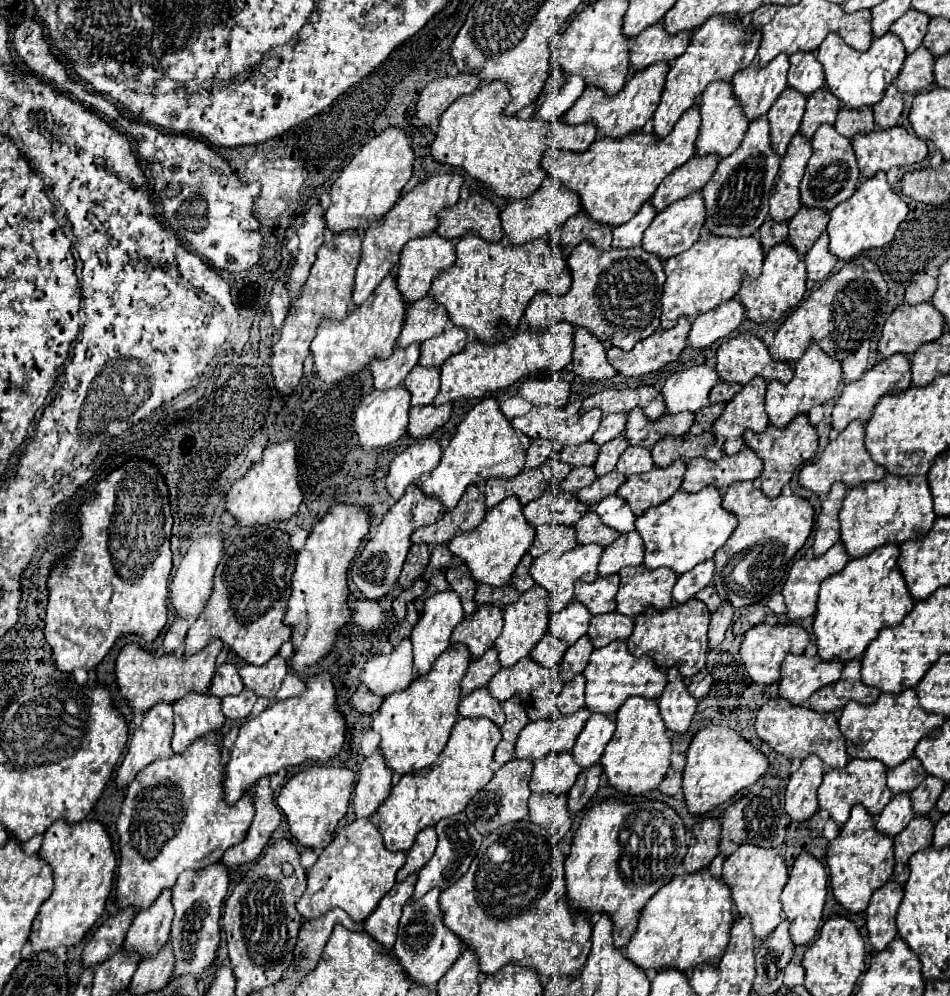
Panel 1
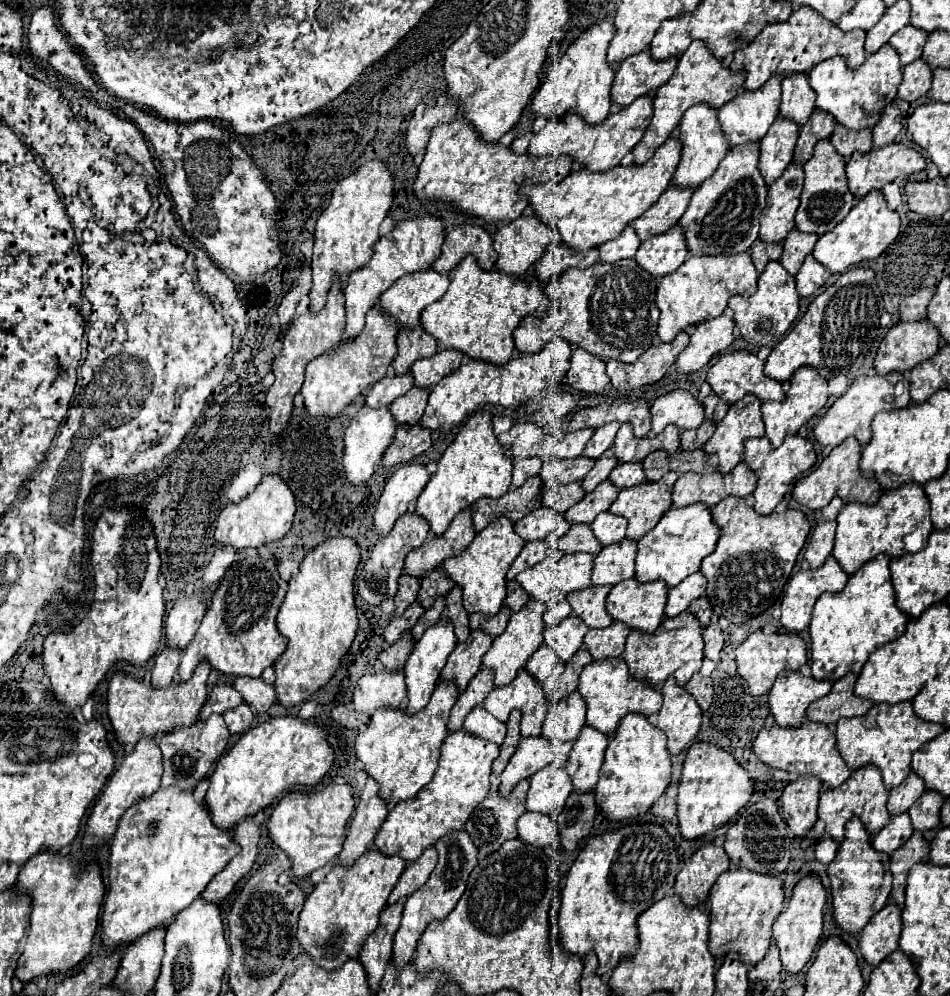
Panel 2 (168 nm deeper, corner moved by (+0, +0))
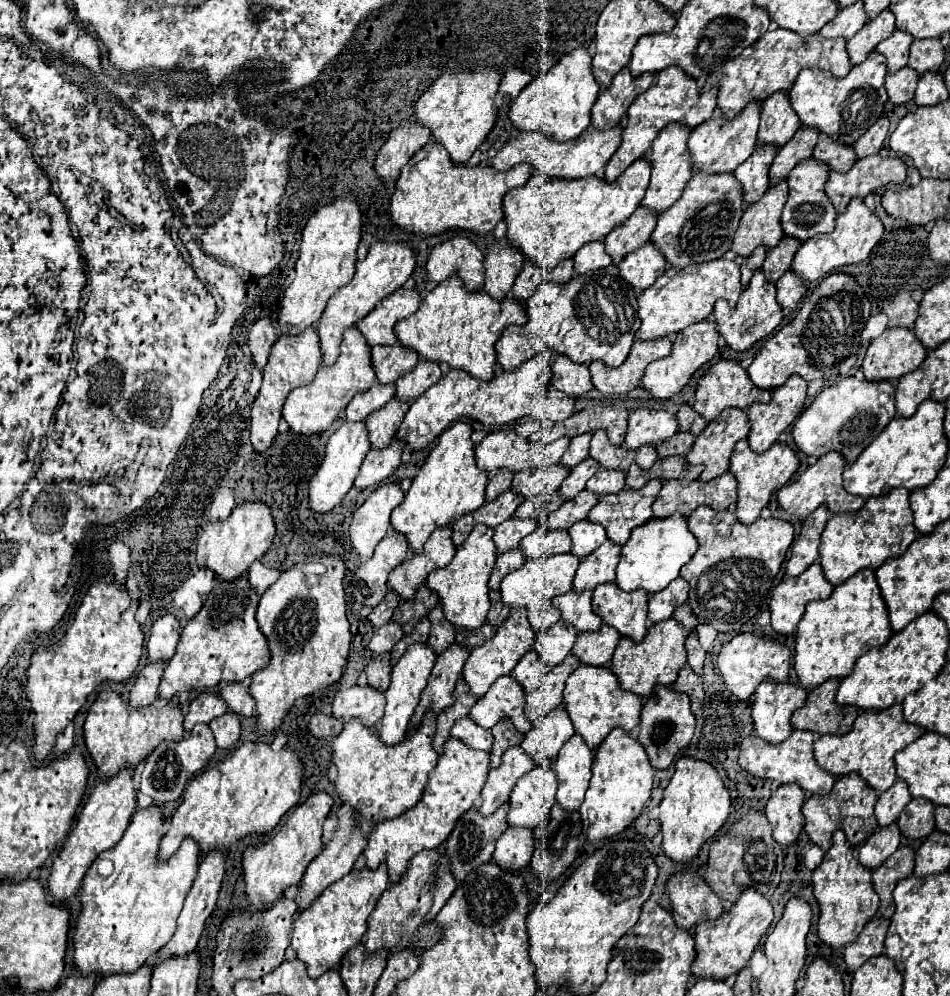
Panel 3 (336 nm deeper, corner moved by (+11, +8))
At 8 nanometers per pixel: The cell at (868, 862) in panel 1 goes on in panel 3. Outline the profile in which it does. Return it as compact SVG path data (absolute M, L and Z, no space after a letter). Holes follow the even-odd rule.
M835 830L833 846L825 852L821 866L813 870L813 896L819 904L817 934L831 948L841 948L855 942L879 908L879 896L873 890L871 870L859 864L855 848L849 846L845 832L841 830Z

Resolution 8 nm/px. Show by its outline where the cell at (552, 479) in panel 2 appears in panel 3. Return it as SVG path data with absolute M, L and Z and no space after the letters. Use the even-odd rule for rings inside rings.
M561 464L537 468L537 470L525 470L513 478L511 492L521 494L523 498L537 496L537 494L551 494L561 486L567 474L569 470L565 470Z

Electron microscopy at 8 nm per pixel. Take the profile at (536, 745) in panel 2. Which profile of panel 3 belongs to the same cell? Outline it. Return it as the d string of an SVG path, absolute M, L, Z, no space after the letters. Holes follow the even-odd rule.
M513 746L503 754L503 764L489 772L489 778L481 792L479 812L491 816L501 804L509 800L515 782L535 766L533 758L525 754L521 746Z

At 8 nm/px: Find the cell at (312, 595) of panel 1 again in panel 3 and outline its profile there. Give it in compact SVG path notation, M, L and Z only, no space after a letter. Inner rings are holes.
M319 556L305 561L299 568L293 566L289 572L283 572L279 580L261 596L255 618L257 618L259 630L267 638L271 658L269 658L267 668L251 676L251 684L249 684L249 692L257 702L257 734L259 736L269 736L275 730L279 730L287 712L291 710L297 698L305 698L313 692L319 692L335 684L341 678L343 668L347 664L349 646L351 646L343 576L345 576L343 562L339 562L333 556Z

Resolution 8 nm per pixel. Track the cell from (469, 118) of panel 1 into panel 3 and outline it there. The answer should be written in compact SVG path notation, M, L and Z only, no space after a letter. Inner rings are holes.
M431 140L401 170L401 178L397 180L389 206L391 222L407 234L421 238L439 236L447 230L487 234L497 226L499 220L503 220L501 206L505 192L523 186L531 174L533 168L529 164L517 164L509 172L495 172L489 166L457 166L451 162L445 148Z

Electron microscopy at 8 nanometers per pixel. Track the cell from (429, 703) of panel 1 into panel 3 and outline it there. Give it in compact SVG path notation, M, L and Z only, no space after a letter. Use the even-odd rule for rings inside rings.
M427 712L421 726L409 738L395 746L385 746L359 720L349 720L343 726L341 734L333 738L331 762L337 766L337 778L333 780L333 786L337 790L339 800L343 804L349 804L349 808L357 812L357 826L375 826L377 822L397 818L421 800L429 772L439 760L439 754L431 746L433 732L435 714Z

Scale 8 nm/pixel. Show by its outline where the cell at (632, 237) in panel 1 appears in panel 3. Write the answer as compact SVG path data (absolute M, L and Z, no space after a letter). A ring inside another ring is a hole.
M591 242L585 244L581 248L581 252L577 252L573 256L573 270L575 274L585 274L585 272L593 272L599 268L605 268L611 264L611 258L605 254L605 246L603 242Z

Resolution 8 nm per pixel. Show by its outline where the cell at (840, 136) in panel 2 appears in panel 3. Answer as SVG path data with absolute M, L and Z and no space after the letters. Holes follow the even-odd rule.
M821 138L815 146L813 158L817 162L827 164L829 170L843 174L843 172L849 172L851 164L855 162L855 152L853 152L851 146L841 146L841 144L835 144L829 138Z

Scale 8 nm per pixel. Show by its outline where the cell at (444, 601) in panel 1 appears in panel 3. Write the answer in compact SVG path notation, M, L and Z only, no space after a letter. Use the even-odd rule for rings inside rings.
M413 644L407 648L407 652L401 656L401 660L395 664L393 672L391 672L391 684L385 692L385 698L387 698L387 706L385 706L385 716L377 728L379 732L379 738L383 744L387 746L393 746L397 742L401 742L405 738L405 732L407 732L407 724L421 700L421 692L425 690L427 686L427 678L429 678L429 672L435 664L435 652L427 646L427 644Z

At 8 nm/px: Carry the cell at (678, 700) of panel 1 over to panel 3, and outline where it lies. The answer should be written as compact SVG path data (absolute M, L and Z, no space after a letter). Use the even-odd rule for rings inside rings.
M657 688L657 698L651 698L645 702L641 712L641 722L635 730L637 742L645 748L649 762L655 770L665 770L671 766L671 762L677 758L677 754L689 746L695 730L695 718L689 710L689 698L683 692L675 692L673 688Z

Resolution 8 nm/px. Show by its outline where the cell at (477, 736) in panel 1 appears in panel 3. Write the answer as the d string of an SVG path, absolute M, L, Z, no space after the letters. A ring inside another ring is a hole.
M449 738L445 742L443 756L439 758L437 766L429 776L427 788L419 804L407 810L405 814L401 814L399 818L373 826L373 830L369 832L369 842L365 848L367 866L375 870L379 864L387 864L389 880L397 884L401 876L407 872L409 860L421 850L427 850L427 848L435 850L437 846L441 846L449 838L461 814L465 814L469 808L475 806L481 794L481 788L487 780L487 772L489 772L489 752L467 748L461 740Z

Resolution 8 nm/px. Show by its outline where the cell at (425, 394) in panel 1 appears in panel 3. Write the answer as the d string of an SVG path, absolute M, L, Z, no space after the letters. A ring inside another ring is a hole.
M393 398L389 404L385 404L381 408L381 412L377 410L373 416L369 416L365 426L369 428L369 442L371 442L373 450L385 448L393 440L395 432L399 430L401 422L407 414L407 408L409 408L407 402Z

